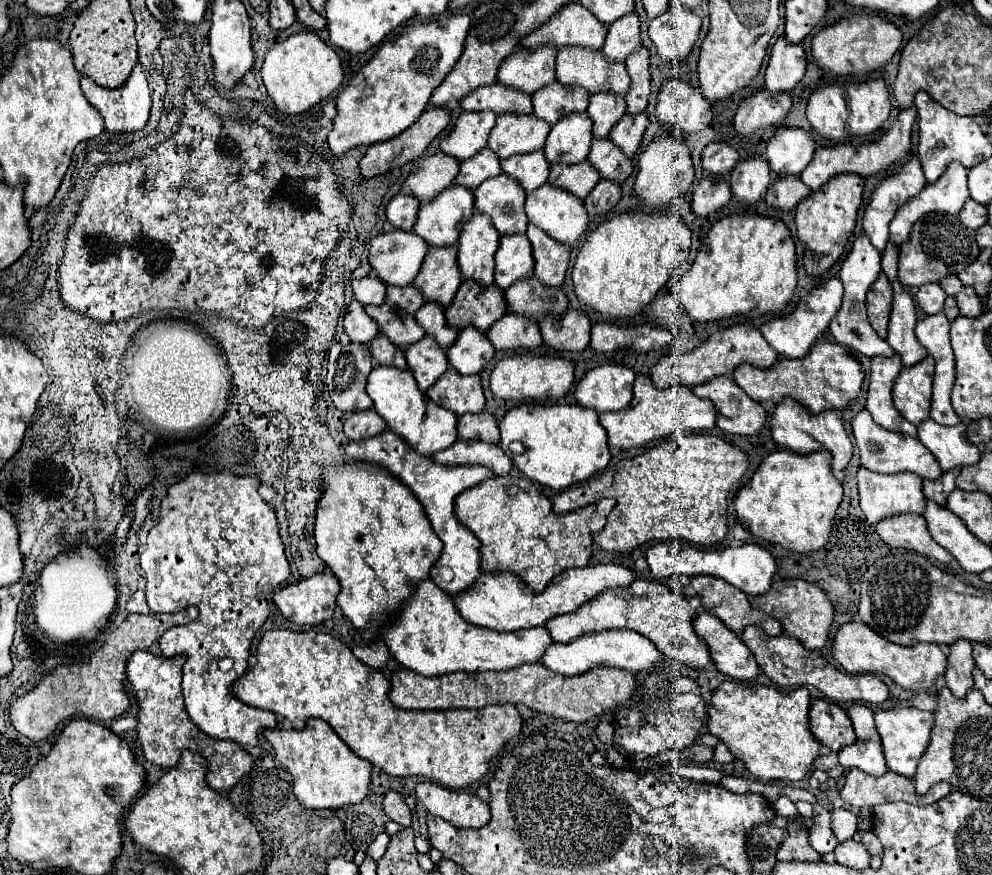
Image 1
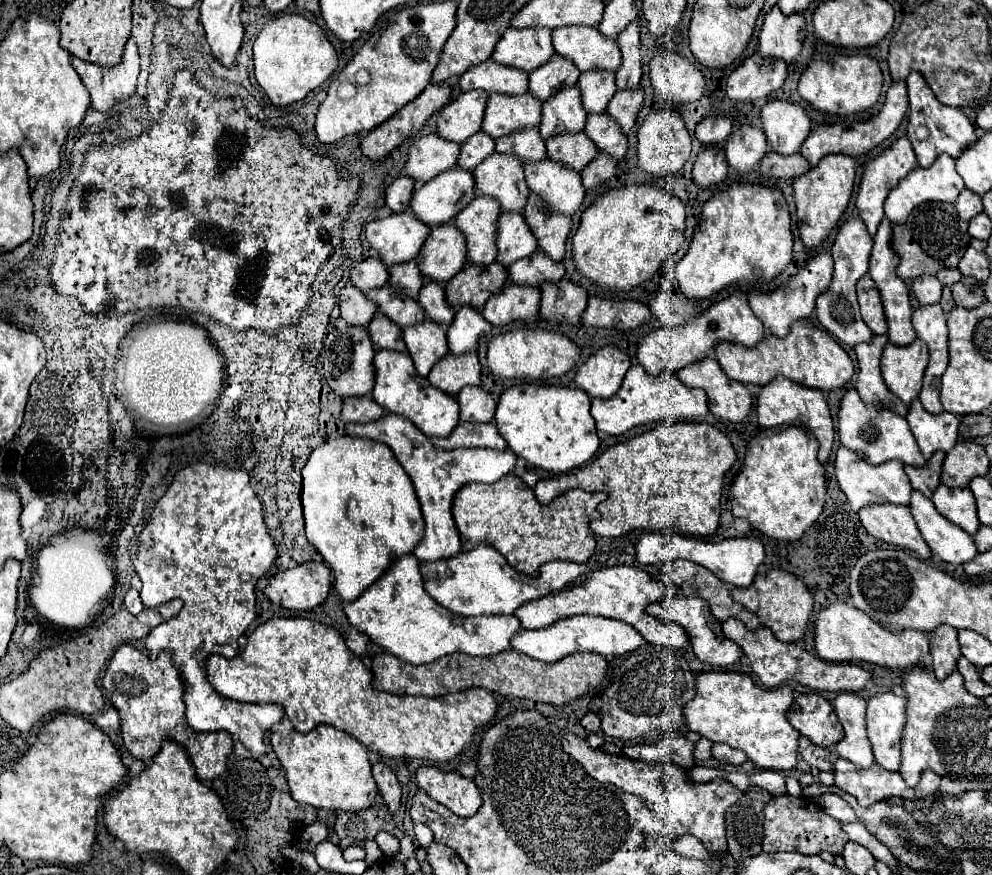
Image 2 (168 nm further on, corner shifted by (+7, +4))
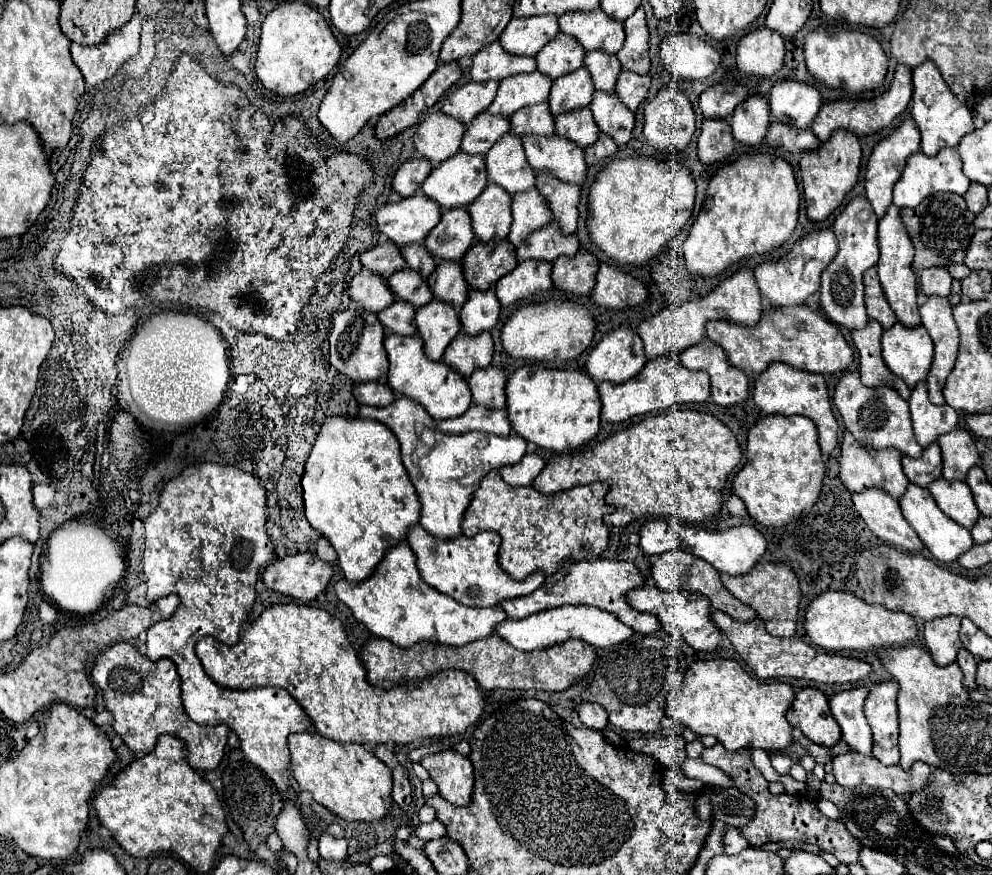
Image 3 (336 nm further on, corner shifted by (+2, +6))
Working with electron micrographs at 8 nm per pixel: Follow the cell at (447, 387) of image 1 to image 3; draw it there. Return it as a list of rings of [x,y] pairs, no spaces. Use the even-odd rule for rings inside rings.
[[[459,332],[457,338],[451,340],[443,354],[443,362],[453,370],[469,378],[477,368],[487,368],[493,356],[493,338],[491,332],[481,332],[477,336],[469,336]]]

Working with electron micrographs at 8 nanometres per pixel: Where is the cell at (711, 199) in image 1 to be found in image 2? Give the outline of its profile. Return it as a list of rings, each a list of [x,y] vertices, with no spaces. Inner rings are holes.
[[[704,148],[696,162],[694,162],[694,170],[692,170],[692,180],[700,190],[706,190],[714,184],[720,184],[726,178],[728,172],[728,162],[724,158],[724,148]]]

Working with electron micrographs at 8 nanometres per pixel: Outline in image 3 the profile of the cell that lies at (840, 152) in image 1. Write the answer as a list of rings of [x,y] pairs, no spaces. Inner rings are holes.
[[[899,64],[897,70],[895,70],[895,76],[893,76],[893,82],[889,86],[887,92],[875,96],[875,98],[869,98],[869,100],[835,100],[835,102],[827,102],[821,106],[821,112],[817,114],[817,120],[813,120],[811,124],[811,130],[815,132],[815,136],[825,142],[829,140],[829,136],[837,130],[837,128],[847,128],[851,132],[855,132],[857,136],[865,136],[865,134],[873,134],[885,126],[889,126],[895,116],[899,116],[909,100],[911,100],[911,94],[913,94],[913,84],[911,84],[911,68],[909,66],[903,66]]]

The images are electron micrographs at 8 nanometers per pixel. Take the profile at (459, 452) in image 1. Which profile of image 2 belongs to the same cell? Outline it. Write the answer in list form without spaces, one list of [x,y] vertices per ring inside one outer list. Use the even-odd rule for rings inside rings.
[[[458,424],[450,436],[432,438],[432,444],[440,450],[456,450],[456,448],[492,448],[506,450],[504,438],[498,434],[496,424]]]

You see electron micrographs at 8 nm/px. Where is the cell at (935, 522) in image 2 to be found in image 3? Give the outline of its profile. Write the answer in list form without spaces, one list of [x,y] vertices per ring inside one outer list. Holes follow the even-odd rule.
[[[909,484],[905,494],[899,498],[899,506],[901,506],[901,512],[903,512],[905,520],[913,526],[913,530],[919,534],[925,548],[939,562],[953,562],[973,546],[973,538],[971,538],[969,530],[965,530],[963,526],[959,526],[957,522],[953,522],[949,516],[945,516],[941,512],[927,488],[917,488],[917,484]]]

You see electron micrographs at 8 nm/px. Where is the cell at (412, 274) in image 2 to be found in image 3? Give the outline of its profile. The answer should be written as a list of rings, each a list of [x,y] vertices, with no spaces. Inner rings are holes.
[[[407,244],[405,248],[401,248],[401,254],[405,256],[407,266],[419,272],[423,278],[429,278],[429,274],[435,270],[435,258],[429,256],[423,244]]]

